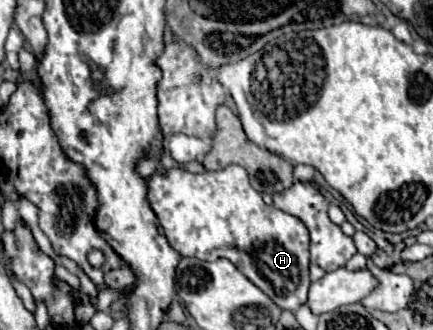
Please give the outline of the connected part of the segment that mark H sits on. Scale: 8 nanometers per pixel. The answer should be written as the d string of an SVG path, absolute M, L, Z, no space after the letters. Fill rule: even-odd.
M228 165L222 171L188 173L184 169L170 169L168 175L148 179L148 197L154 213L164 227L166 239L182 257L196 257L202 261L216 261L220 257L230 259L256 287L260 287L278 307L296 311L306 303L310 279L308 279L308 243L310 235L306 225L272 205L262 201L262 195L250 185L246 169L240 165Z

